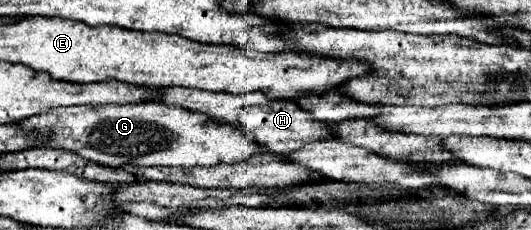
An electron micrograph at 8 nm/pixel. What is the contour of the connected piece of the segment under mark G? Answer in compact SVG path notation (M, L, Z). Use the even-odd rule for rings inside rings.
M158 102L128 104L128 106L70 106L58 108L48 116L32 116L32 120L20 122L24 128L52 128L56 140L52 148L64 148L76 152L82 158L96 160L102 166L214 166L236 164L256 154L256 140L246 136L240 128L212 120L202 112L192 112L180 106L168 106Z

